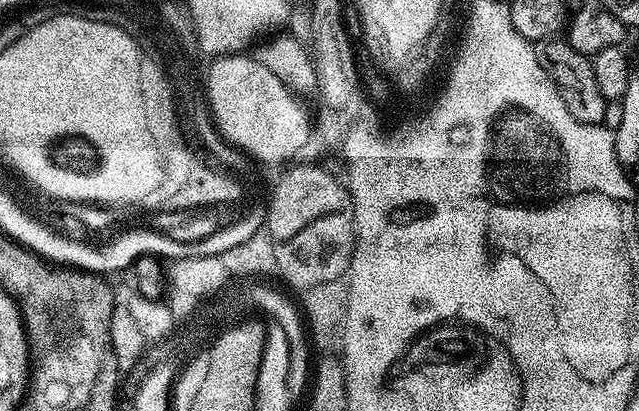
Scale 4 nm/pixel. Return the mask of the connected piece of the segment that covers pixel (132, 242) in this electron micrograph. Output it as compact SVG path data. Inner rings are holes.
M246 218L232 226L223 225L219 227L216 233L194 243L178 241L170 234L160 234L150 230L132 230L126 232L112 242L100 247L88 246L82 240L67 235L63 235L60 242L65 242L68 237L68 246L72 246L72 250L76 250L76 258L72 258L72 254L68 254L68 261L71 266L80 267L85 270L85 273L97 273L104 276L108 274L106 272L114 272L126 267L126 269L129 269L137 259L143 256L154 256L168 262L178 259L219 257L222 252L229 251L230 248L234 248L237 244L242 244L250 236L259 233L259 230L259 226L254 225L252 219Z

